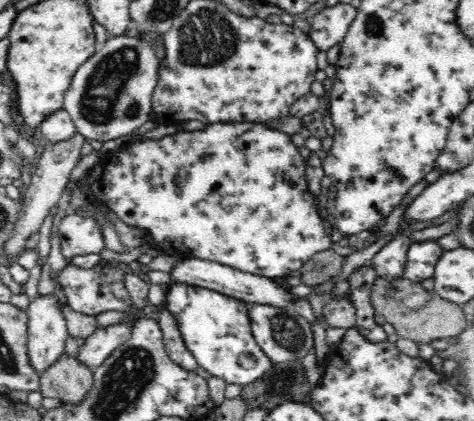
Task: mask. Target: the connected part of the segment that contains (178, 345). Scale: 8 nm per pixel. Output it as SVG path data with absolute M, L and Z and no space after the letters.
M164 303L160 308L158 323L161 325L162 341L168 357L183 370L196 372L198 367L197 361L187 347L185 347L185 343L183 343L183 339L181 339L181 335L177 330L176 322L167 312L167 309L164 308Z

